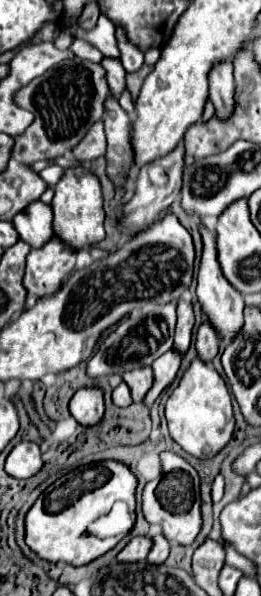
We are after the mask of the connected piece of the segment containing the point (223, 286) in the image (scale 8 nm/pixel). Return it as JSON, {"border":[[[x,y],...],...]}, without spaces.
{"border":[[[201,226],[201,236],[203,236],[203,258],[201,258],[199,278],[197,278],[197,298],[201,302],[203,314],[209,320],[209,324],[219,332],[219,336],[225,342],[229,342],[235,338],[235,332],[243,328],[243,296],[235,288],[231,288],[231,284],[221,274],[217,262],[217,250],[215,250],[215,236],[205,226]]]}

